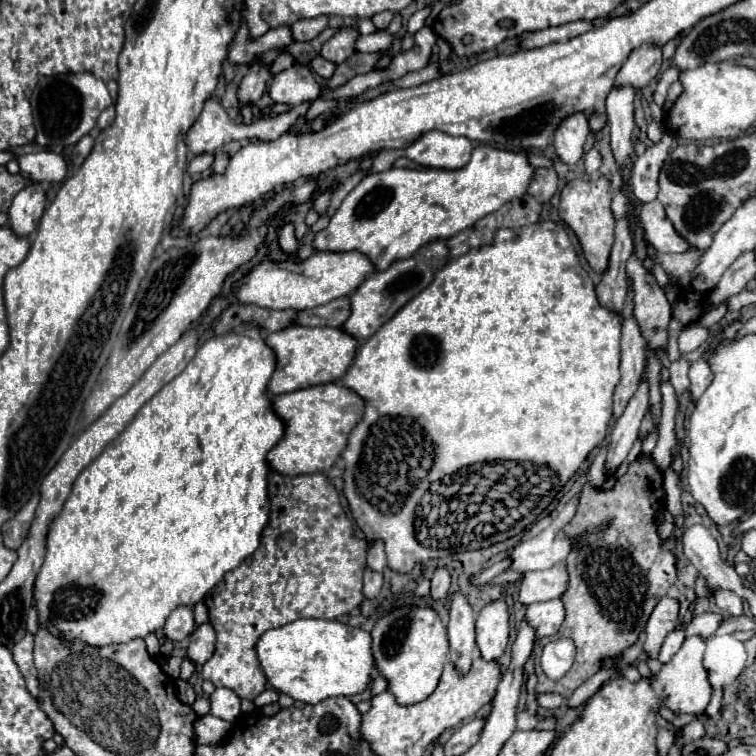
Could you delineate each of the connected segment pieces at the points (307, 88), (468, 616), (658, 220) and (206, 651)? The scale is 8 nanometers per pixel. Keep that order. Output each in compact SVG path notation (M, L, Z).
M293 65L277 73L269 85L269 97L275 103L299 105L303 101L315 101L321 95L321 87L313 73L305 65Z
M457 591L451 595L451 609L449 609L449 659L461 673L467 673L471 667L471 659L475 655L475 613L467 601L467 597Z
M651 201L643 205L641 225L645 229L647 241L659 253L683 253L691 249L691 245L675 231L673 223L667 219L661 201Z
M209 623L199 625L191 637L189 637L189 647L187 647L187 659L193 663L203 665L215 651L215 631Z

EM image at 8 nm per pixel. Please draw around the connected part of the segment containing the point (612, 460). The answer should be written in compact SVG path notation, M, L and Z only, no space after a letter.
M643 375L643 383L639 385L639 391L633 395L625 413L617 419L617 423L611 431L609 451L607 451L607 459L605 459L605 475L615 473L615 469L625 461L627 453L631 451L631 447L637 439L639 423L641 423L645 411L647 411L647 379Z

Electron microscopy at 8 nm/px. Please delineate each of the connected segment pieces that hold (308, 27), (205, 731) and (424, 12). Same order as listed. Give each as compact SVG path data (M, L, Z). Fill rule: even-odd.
M315 17L315 19L299 19L297 23L291 25L291 33L295 41L311 41L315 39L325 27L327 27L327 17Z
M211 713L201 715L193 723L193 733L195 733L195 743L197 745L221 745L230 737L230 730L233 725L229 721L223 721Z
M428 5L427 7L425 7L424 9L422 9L421 11L417 11L416 13L414 13L411 18L409 19L407 24L412 24L412 25L408 25L409 27L414 27L414 34L424 26L425 24L425 20L428 17L428 15L430 14L430 10L432 9L432 5Z

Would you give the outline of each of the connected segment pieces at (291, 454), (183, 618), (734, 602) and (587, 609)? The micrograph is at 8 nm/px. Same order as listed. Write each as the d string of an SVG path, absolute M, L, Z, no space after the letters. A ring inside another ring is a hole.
M327 383L277 395L273 407L277 415L285 421L287 429L285 437L269 451L267 459L283 475L303 475L317 471L327 473L333 467L337 457L347 447L347 437L351 429L363 417L365 401L341 383Z
M181 605L177 607L165 623L165 637L171 641L181 641L185 639L191 631L195 629L195 619L193 619L193 607Z
M715 589L715 591L713 591L713 597L715 597L717 607L719 607L723 613L729 613L729 615L741 615L741 613L743 613L741 597L737 597L733 591Z
M639 457L637 461L633 461L629 465L629 471L615 483L611 491L597 491L591 485L583 487L577 515L565 527L565 533L573 535L589 525L603 525L603 523L609 523L609 527L597 535L589 535L585 541L579 541L577 549L573 549L571 555L567 557L569 587L561 599L565 603L567 615L559 629L559 635L575 641L577 657L575 657L573 667L557 681L551 681L543 673L537 673L539 683L537 683L535 695L559 693L569 699L581 683L585 683L589 677L593 677L601 669L601 663L605 659L617 659L625 649L629 649L639 639L641 631L645 629L643 623L639 623L639 619L647 615L647 607L655 607L659 599L667 595L669 587L677 579L675 557L667 549L663 549L659 535L657 535L655 513L659 509L663 509L663 475L649 457Z

